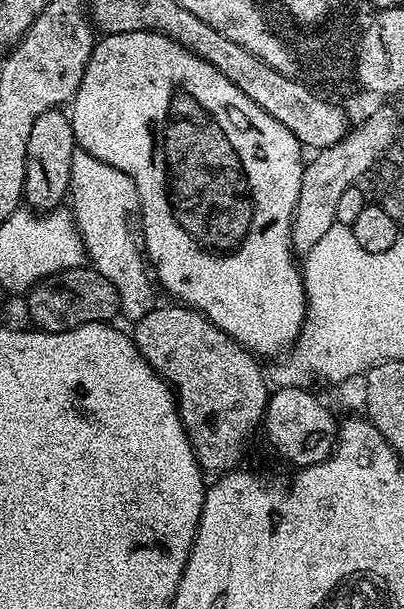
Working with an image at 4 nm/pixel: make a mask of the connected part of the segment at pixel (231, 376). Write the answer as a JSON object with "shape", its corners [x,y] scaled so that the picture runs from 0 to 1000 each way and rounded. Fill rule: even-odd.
{"shape":[[[443,498],[399,499],[371,517],[334,529],[322,552],[342,576],[374,606],[406,621],[441,654],[446,693],[465,709],[465,726],[485,749],[498,772],[515,780],[552,780],[577,775],[604,750],[604,722],[621,698],[641,700],[653,688],[653,672],[663,665],[668,632],[644,608],[646,594],[604,573],[569,550],[559,550],[537,534],[520,530],[480,507]]]}

